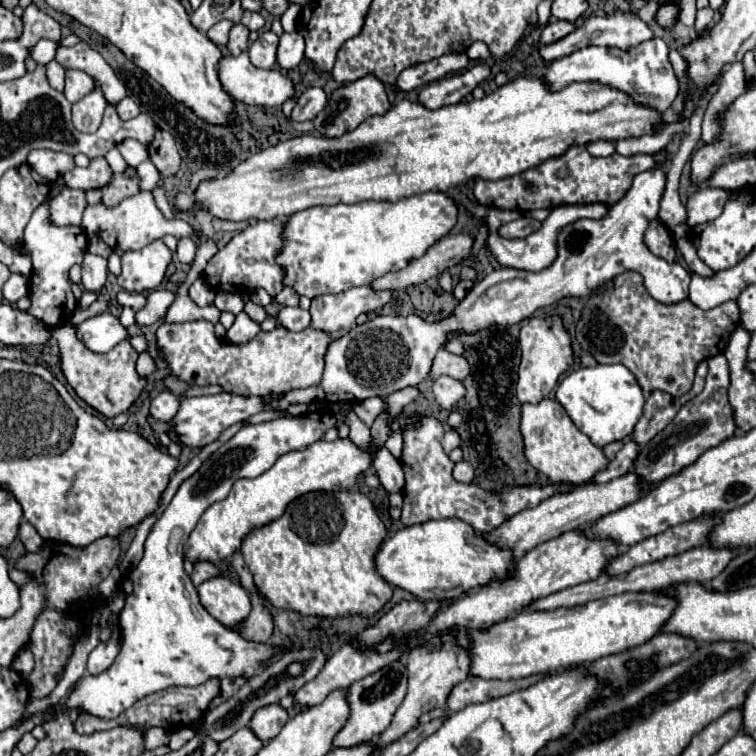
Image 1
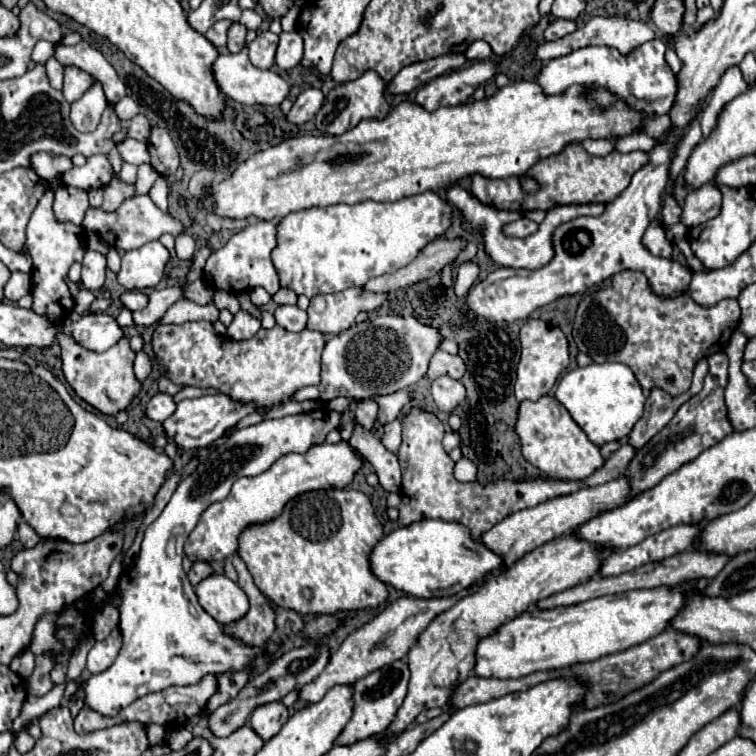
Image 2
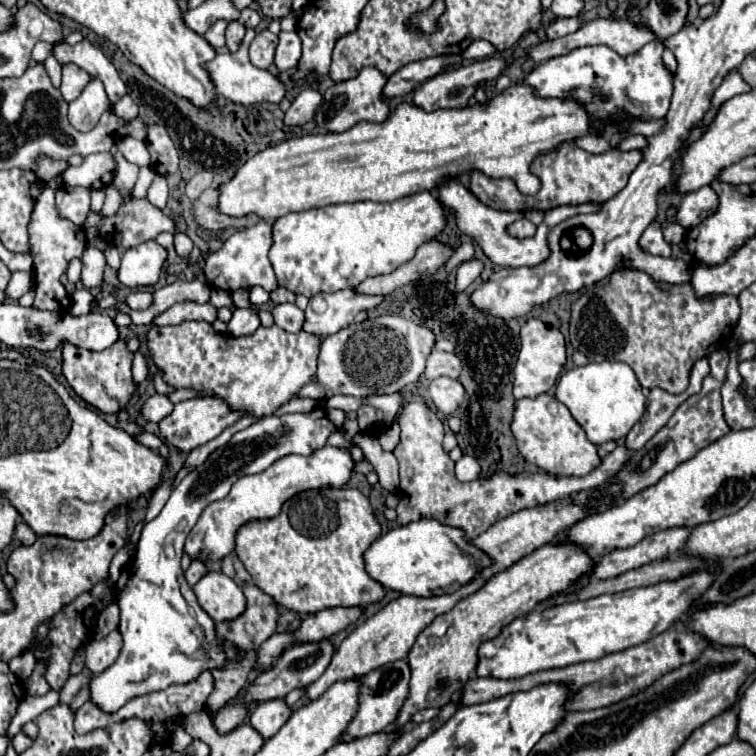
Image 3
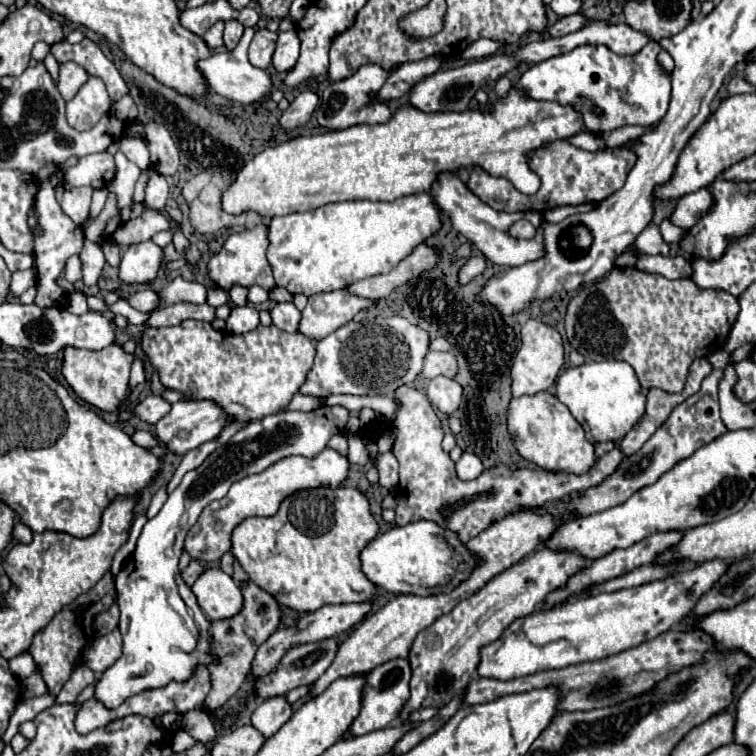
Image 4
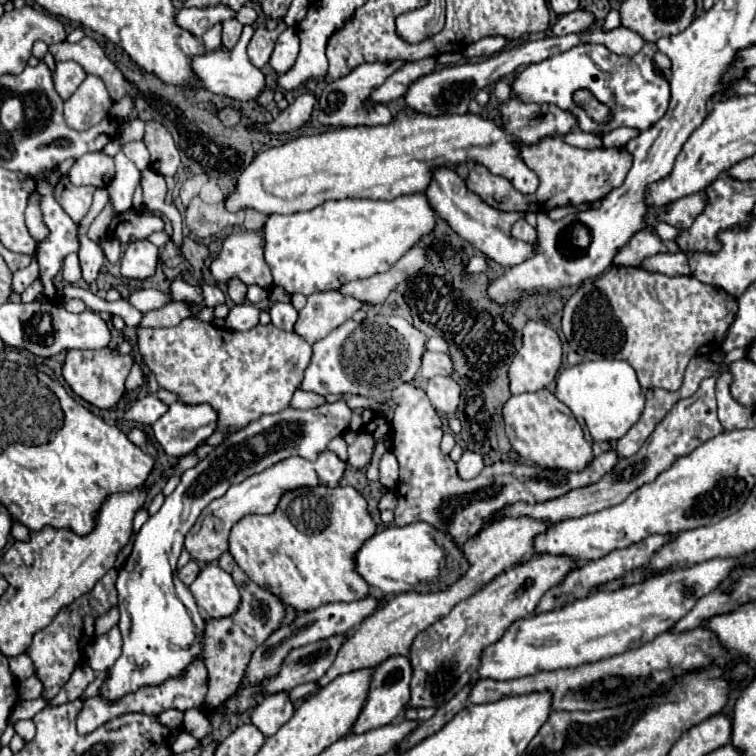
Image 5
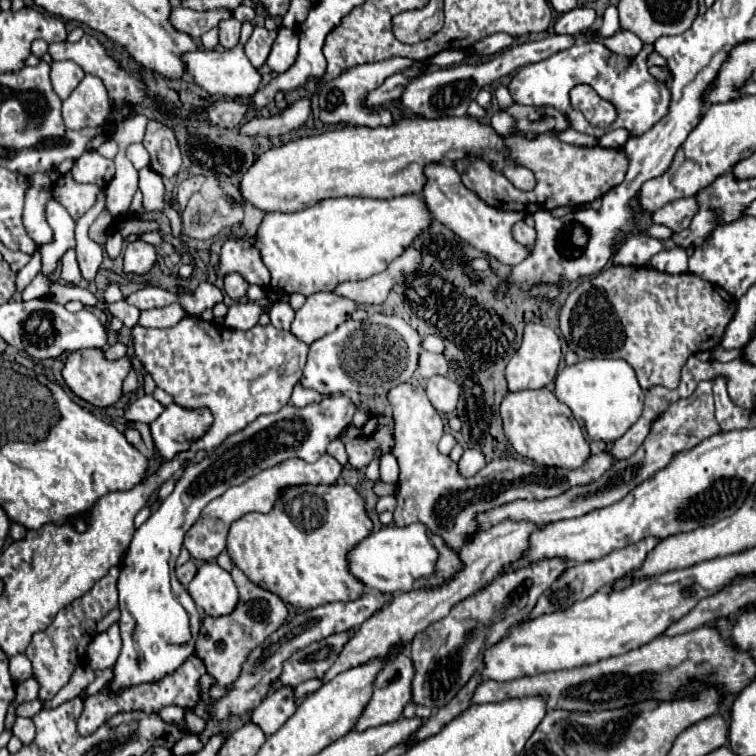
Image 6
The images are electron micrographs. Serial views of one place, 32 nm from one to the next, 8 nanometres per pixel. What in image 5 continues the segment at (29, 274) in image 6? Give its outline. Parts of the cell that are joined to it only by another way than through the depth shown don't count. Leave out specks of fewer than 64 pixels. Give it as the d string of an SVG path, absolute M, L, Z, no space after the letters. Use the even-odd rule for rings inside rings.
M34 256L34 260L28 264L28 268L22 268L14 274L14 292L22 294L38 278L38 270L40 270L40 266L36 264L36 256Z

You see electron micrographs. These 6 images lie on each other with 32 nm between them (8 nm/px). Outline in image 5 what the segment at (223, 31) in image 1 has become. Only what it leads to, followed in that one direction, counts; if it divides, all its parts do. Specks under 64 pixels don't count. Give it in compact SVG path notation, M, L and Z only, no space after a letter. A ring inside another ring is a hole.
M216 24L212 26L204 36L202 36L202 42L204 42L204 48L206 50L218 50L222 44L220 44L220 34L222 34L222 26Z

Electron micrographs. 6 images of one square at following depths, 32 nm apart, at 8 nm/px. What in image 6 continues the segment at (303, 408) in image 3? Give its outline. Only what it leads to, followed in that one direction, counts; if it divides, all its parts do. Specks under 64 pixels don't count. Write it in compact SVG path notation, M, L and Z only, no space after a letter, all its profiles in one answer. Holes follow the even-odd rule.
M296 384L294 392L292 392L290 402L292 402L294 406L308 406L310 402L318 402L320 398L322 398L322 394L320 394L320 392L310 390L310 388L304 388L302 384Z

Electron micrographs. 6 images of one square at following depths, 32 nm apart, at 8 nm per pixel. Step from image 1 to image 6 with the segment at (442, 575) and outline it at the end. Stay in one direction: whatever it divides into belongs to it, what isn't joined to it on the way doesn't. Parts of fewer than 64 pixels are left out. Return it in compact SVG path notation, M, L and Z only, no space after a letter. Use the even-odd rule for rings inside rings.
M410 524L404 528L384 526L378 532L366 536L352 552L348 552L348 568L366 588L396 594L416 588L428 588L430 576L438 560L436 548L428 540L428 528L424 524Z

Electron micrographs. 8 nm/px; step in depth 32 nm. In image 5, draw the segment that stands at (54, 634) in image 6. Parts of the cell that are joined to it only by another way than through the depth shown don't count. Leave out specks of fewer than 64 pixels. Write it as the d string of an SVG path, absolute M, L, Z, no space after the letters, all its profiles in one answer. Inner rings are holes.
M112 568L102 580L96 582L96 586L86 596L82 596L82 598L74 600L70 606L62 608L56 614L56 618L52 620L50 626L46 626L44 630L34 634L34 640L28 646L26 654L32 658L36 676L40 676L40 682L44 684L42 698L52 700L58 694L58 690L68 682L68 678L70 678L72 670L76 668L76 664L82 662L86 644L90 644L94 640L94 622L96 622L96 618L106 614L112 606L118 604L116 586L114 586L116 576L118 576L118 570Z

